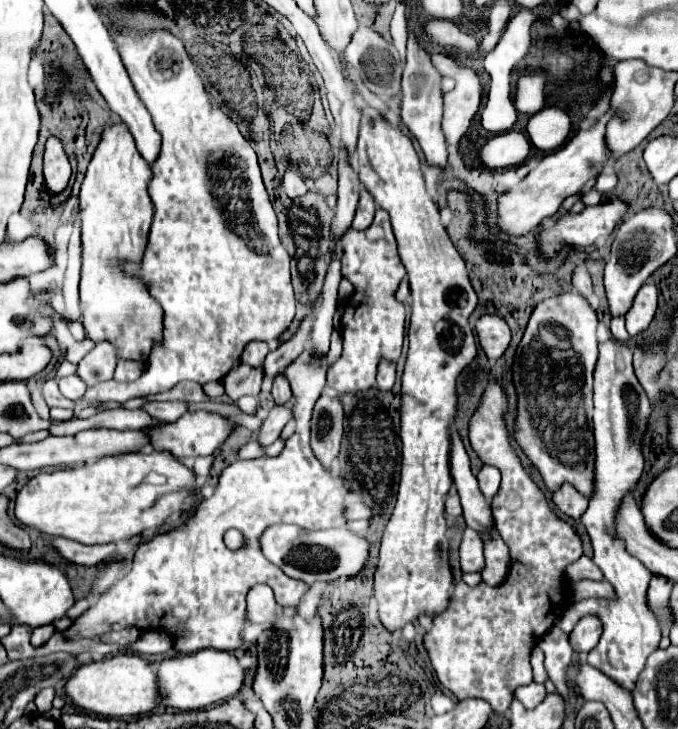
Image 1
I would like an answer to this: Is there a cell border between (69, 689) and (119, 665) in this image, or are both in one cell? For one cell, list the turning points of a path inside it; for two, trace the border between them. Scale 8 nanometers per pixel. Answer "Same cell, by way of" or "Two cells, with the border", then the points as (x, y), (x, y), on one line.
Same cell, by way of (96, 682)

